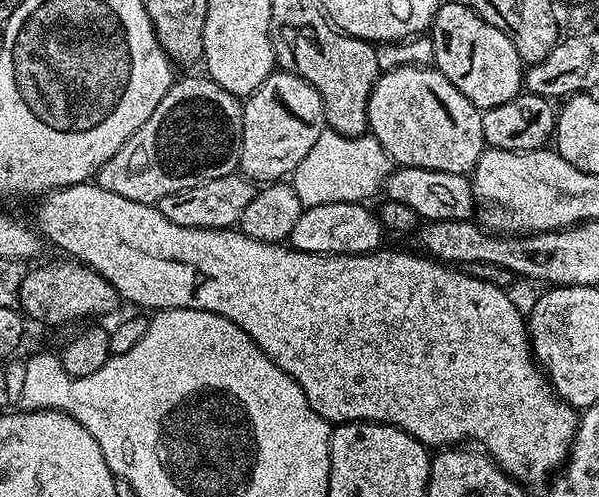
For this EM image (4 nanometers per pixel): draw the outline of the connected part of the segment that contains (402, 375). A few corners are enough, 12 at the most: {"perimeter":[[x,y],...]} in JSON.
{"perimeter":[[91,180],[38,233],[124,303],[233,320],[329,423],[516,480],[576,407],[501,287],[185,228]]}

